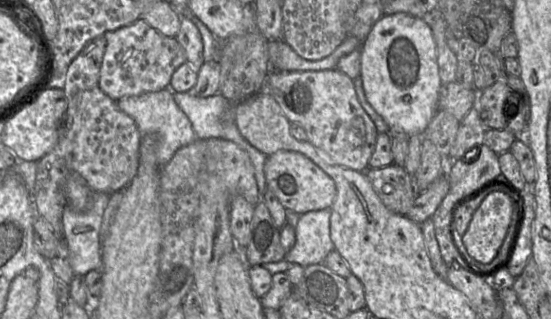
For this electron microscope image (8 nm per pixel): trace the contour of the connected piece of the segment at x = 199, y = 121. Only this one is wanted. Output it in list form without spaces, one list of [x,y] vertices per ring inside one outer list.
[[[173,92],[173,97],[179,108],[189,118],[197,139],[220,138],[232,141],[247,152],[254,167],[255,178],[260,194],[260,200],[263,200],[266,189],[266,178],[264,166],[268,156],[252,146],[240,133],[234,118],[234,105],[221,94],[217,93],[210,97],[197,97],[190,92]]]

